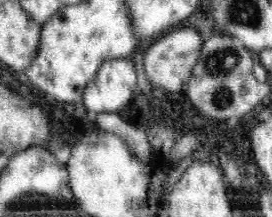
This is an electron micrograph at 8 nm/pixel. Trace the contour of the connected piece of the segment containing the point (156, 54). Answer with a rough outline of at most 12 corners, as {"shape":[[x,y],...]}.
{"shape":[[174,28],[147,48],[153,88],[182,92],[199,60],[201,30]]}

